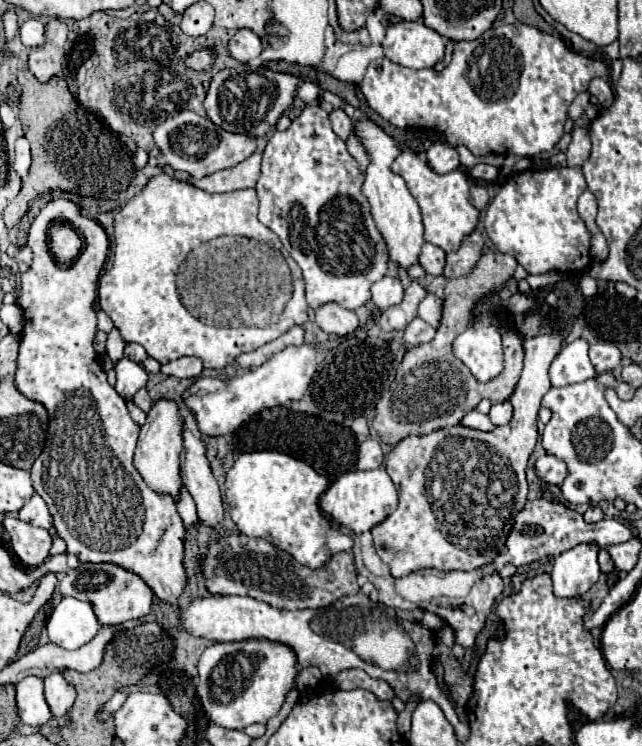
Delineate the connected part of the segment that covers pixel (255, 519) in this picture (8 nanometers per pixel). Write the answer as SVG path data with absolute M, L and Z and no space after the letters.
M272 450L244 452L236 456L236 462L226 474L226 502L240 534L250 538L262 538L294 556L296 562L318 570L338 552L348 552L354 546L352 536L340 528L332 528L332 522L320 510L320 496L328 488L328 478L318 474L306 462Z

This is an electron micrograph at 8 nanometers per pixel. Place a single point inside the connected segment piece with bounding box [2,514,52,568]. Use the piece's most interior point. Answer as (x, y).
(31, 544)

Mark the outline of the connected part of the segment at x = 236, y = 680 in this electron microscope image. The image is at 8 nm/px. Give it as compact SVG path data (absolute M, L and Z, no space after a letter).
M240 640L240 642L216 642L204 650L198 662L198 674L200 674L200 684L198 684L198 696L200 702L208 714L208 718L222 726L222 728L232 728L232 730L244 730L246 726L260 722L266 724L268 718L276 716L280 706L286 700L286 692L294 688L296 676L298 676L298 660L296 654L290 646L278 644L272 640Z

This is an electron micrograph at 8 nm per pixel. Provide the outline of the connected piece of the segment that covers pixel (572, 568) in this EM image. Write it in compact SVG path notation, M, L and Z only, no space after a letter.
M576 544L558 554L552 564L554 594L560 598L572 598L588 592L600 576L598 552L598 544Z

